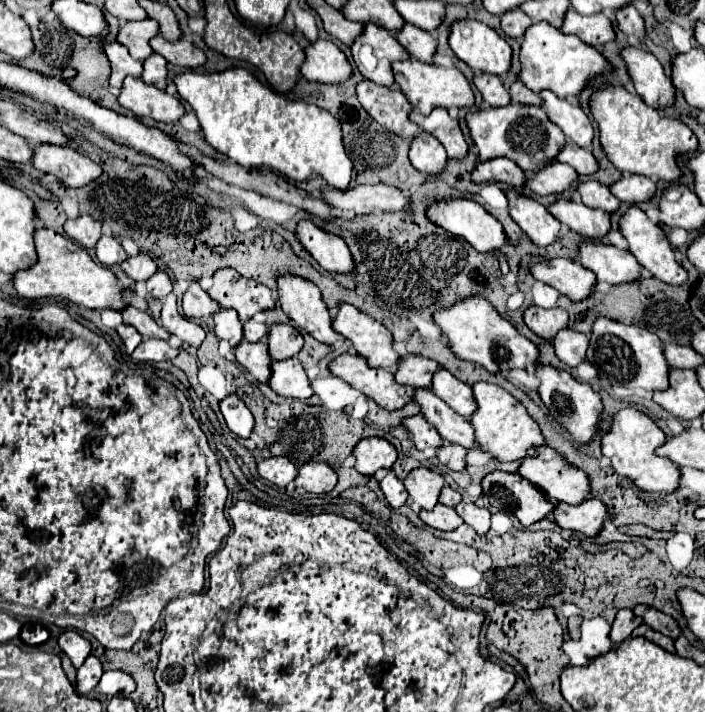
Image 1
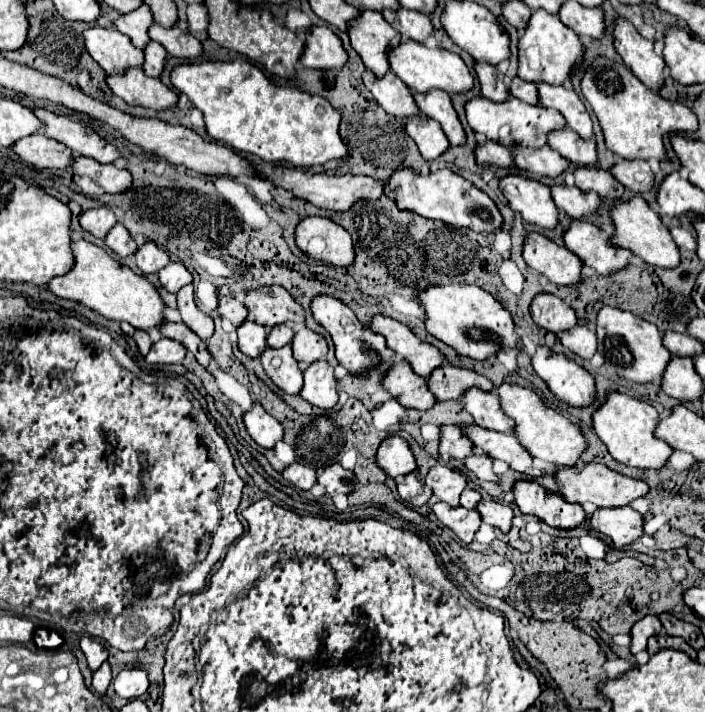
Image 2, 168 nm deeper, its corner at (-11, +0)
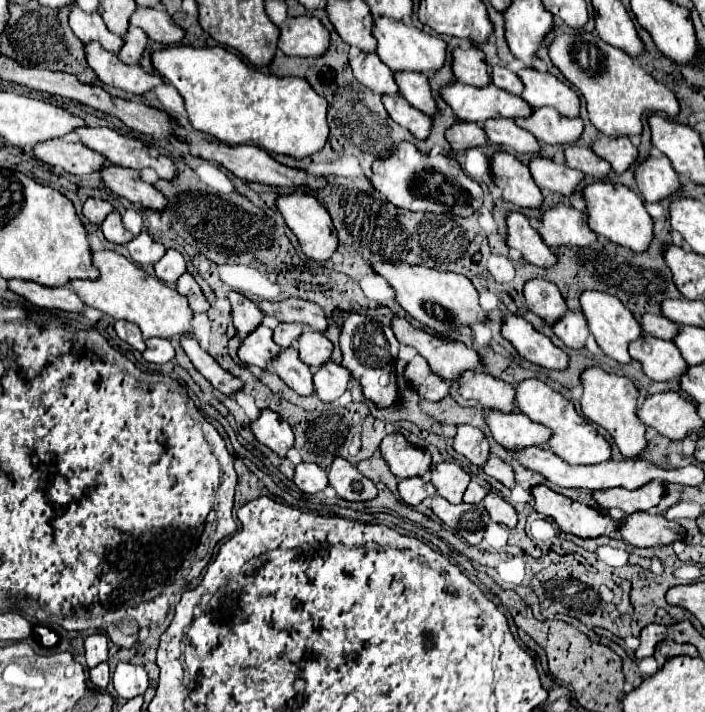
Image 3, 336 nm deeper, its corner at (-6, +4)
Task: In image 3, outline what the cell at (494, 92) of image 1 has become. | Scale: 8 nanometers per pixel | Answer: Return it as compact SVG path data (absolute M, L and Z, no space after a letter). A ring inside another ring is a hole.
M478 46L456 48L452 52L452 74L458 82L478 88L490 84L490 70L484 60L484 52Z

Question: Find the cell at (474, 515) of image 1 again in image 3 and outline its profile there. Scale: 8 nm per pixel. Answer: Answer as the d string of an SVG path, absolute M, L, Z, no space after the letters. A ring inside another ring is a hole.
M488 494L488 496L484 498L484 506L486 506L486 510L488 510L488 514L490 514L490 518L492 518L494 522L506 524L508 528L514 528L514 526L518 524L518 514L516 514L514 506L508 504L502 496L498 496L498 494Z

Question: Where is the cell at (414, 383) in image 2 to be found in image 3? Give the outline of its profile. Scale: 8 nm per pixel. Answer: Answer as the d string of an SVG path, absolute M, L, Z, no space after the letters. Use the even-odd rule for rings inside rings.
M416 356L414 360L408 362L404 376L426 400L442 400L444 396L450 394L450 382L434 374L422 356Z

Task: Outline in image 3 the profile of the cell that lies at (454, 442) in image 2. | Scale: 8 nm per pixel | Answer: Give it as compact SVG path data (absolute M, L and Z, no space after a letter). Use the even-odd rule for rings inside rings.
M458 426L458 434L454 438L454 450L464 454L472 464L484 466L490 456L488 438L480 428L474 426Z

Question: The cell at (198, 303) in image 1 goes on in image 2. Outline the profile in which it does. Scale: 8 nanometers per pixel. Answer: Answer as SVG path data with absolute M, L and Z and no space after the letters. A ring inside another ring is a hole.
M225 296L225 298L221 298L221 300L219 300L217 312L221 314L221 318L231 320L231 324L235 324L235 326L243 324L243 320L247 318L247 308L245 308L239 300L229 298L229 296Z

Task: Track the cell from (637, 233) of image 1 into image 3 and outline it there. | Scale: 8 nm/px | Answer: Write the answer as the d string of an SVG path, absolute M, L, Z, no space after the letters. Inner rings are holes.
M598 180L586 184L582 190L586 208L588 208L588 226L598 236L606 240L626 246L630 250L642 252L652 242L652 218L644 208L644 200L624 184L612 184L606 180Z

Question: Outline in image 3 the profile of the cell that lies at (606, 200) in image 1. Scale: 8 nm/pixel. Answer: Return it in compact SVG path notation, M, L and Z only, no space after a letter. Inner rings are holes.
M566 146L564 156L568 166L594 178L604 178L610 172L610 164L600 156L596 156L588 146Z

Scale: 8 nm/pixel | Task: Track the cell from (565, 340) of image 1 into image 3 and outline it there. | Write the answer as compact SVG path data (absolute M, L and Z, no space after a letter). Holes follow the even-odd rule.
M566 310L562 318L552 326L552 330L568 348L574 348L574 350L582 348L590 334L586 318L574 310Z

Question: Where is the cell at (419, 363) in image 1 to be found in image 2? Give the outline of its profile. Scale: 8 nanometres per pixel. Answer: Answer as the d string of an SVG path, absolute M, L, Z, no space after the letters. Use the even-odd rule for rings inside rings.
M443 364L435 368L427 378L427 386L437 400L457 400L459 394L463 394L463 390L471 386L479 386L481 390L493 390L491 380L487 380L485 376L453 364Z

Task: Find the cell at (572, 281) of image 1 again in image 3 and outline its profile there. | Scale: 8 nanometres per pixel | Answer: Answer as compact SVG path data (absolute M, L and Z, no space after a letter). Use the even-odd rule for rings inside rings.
M508 212L506 228L508 228L506 244L510 248L520 250L524 260L528 260L534 266L552 266L554 264L554 254L542 242L540 234L530 226L530 222L524 214Z

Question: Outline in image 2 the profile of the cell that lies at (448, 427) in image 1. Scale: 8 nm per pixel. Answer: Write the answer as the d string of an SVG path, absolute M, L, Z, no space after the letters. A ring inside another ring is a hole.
M463 424L459 426L463 436L467 436L473 444L475 450L485 452L491 458L499 458L503 462L507 462L513 470L529 474L529 476L539 476L541 470L533 468L533 458L523 450L523 446L519 446L519 442L515 442L513 434L501 434L495 430L487 430L481 428L477 424Z

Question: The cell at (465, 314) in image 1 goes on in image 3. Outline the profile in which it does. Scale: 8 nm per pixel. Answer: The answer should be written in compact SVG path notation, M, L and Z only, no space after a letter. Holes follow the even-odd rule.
M372 260L372 270L378 272L396 292L396 302L418 322L428 326L430 330L438 334L448 334L450 330L456 330L458 326L482 322L486 318L484 310L478 304L478 290L472 286L472 282L454 272L440 272L426 266L412 266L412 264L392 264L384 260Z

